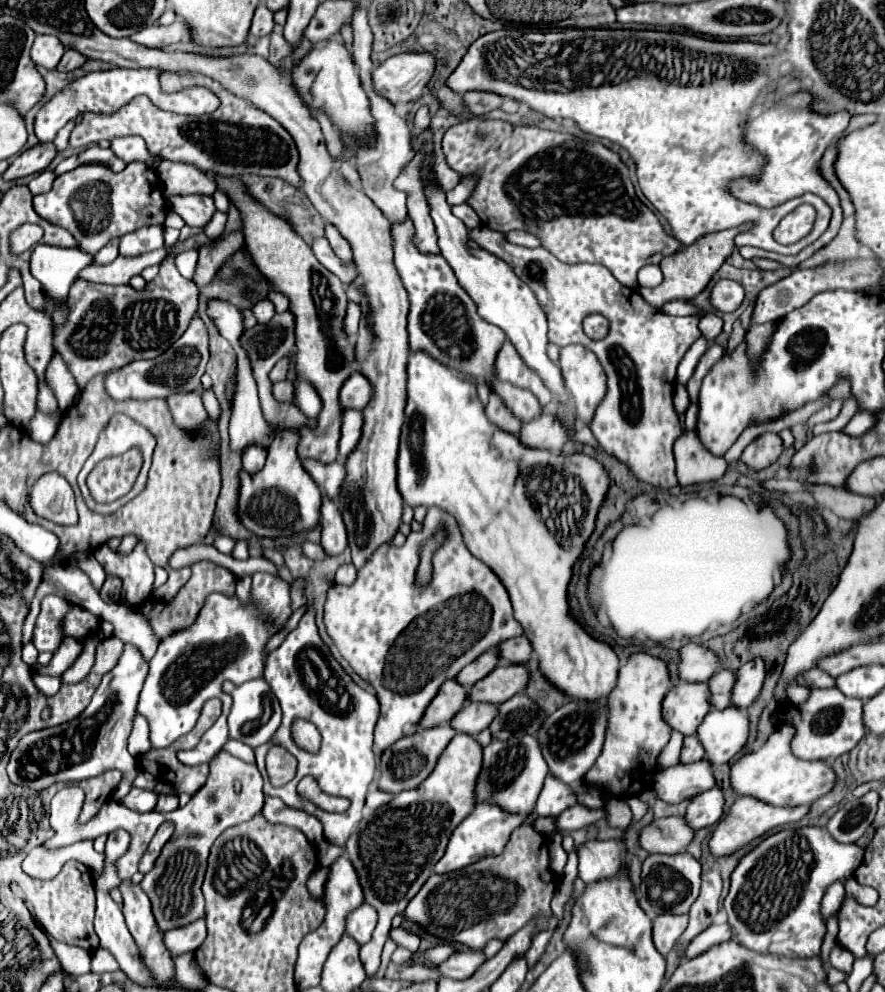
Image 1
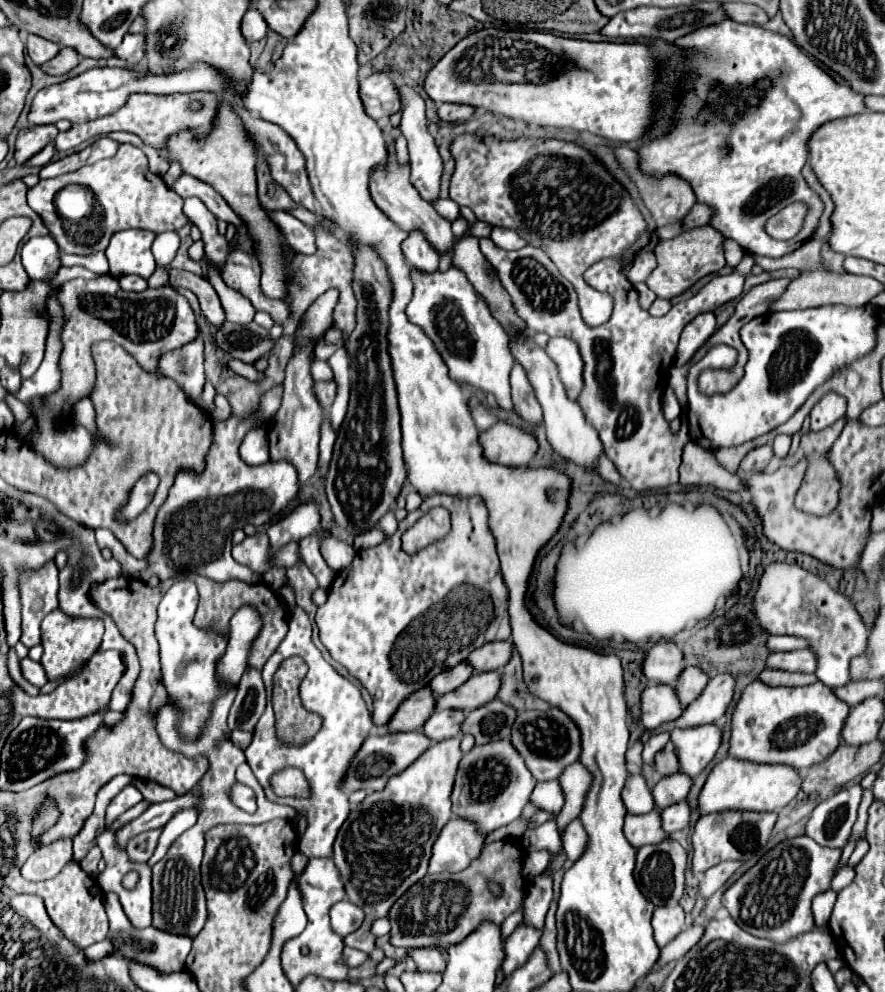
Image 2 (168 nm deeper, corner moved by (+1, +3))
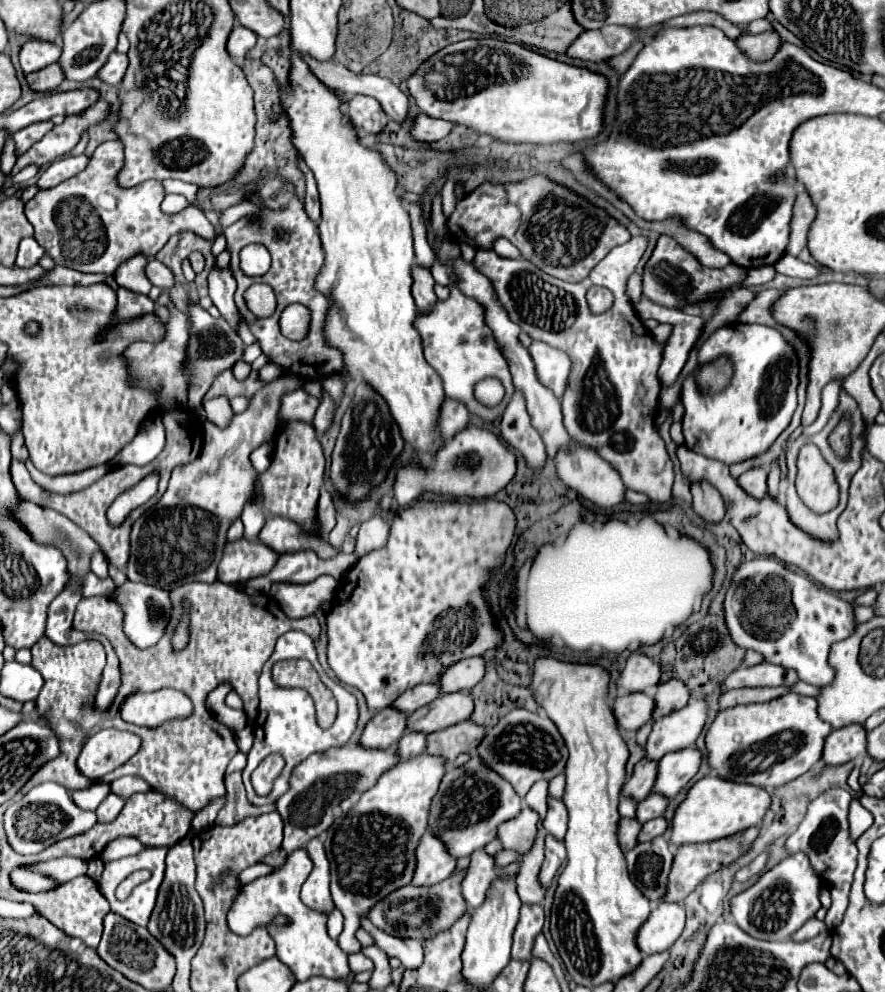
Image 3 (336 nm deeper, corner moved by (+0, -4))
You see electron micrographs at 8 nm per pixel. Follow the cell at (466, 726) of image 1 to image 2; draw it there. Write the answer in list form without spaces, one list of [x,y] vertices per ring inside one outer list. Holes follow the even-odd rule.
[[[444,709],[444,711],[436,711],[428,723],[424,725],[424,733],[432,739],[432,741],[442,741],[442,739],[450,739],[450,737],[460,737],[462,733],[462,723],[464,723],[464,715],[466,711],[462,709]]]

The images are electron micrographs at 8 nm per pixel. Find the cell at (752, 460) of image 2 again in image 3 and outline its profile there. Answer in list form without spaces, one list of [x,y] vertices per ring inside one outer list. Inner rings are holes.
[[[753,468],[745,472],[737,482],[749,496],[757,500],[761,500],[767,494],[767,472],[763,468]]]

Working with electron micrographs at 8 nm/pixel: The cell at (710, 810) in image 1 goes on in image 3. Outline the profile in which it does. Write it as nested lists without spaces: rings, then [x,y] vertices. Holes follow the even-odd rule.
[[[665,818],[649,820],[649,822],[643,824],[643,828],[641,828],[639,836],[637,836],[637,842],[645,842],[645,840],[649,842],[649,840],[653,840],[655,836],[665,834],[665,830],[667,830],[667,820],[665,820]]]

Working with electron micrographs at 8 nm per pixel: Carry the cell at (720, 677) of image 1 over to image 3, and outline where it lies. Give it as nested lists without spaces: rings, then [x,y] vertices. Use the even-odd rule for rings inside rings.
[[[665,682],[659,684],[657,694],[655,694],[655,710],[653,710],[653,720],[667,716],[675,710],[681,710],[689,702],[689,690],[681,686],[681,682]]]

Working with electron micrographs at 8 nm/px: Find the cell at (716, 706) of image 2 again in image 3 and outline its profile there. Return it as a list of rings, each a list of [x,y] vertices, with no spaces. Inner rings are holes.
[[[691,700],[683,710],[653,722],[653,730],[645,744],[645,758],[659,760],[669,752],[689,748],[701,734],[707,718],[707,706],[701,700]]]

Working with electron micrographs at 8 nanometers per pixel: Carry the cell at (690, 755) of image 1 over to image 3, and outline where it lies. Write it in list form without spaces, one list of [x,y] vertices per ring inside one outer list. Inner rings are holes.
[[[639,760],[635,764],[635,768],[633,768],[631,778],[623,784],[621,794],[641,802],[643,798],[647,798],[651,794],[651,786],[653,786],[653,778],[655,776],[657,776],[657,762]]]

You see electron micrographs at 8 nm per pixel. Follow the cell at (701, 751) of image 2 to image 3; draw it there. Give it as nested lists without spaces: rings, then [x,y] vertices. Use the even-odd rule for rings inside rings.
[[[695,748],[667,754],[657,762],[657,778],[653,784],[653,792],[665,798],[673,798],[697,774],[699,762],[701,752]]]

